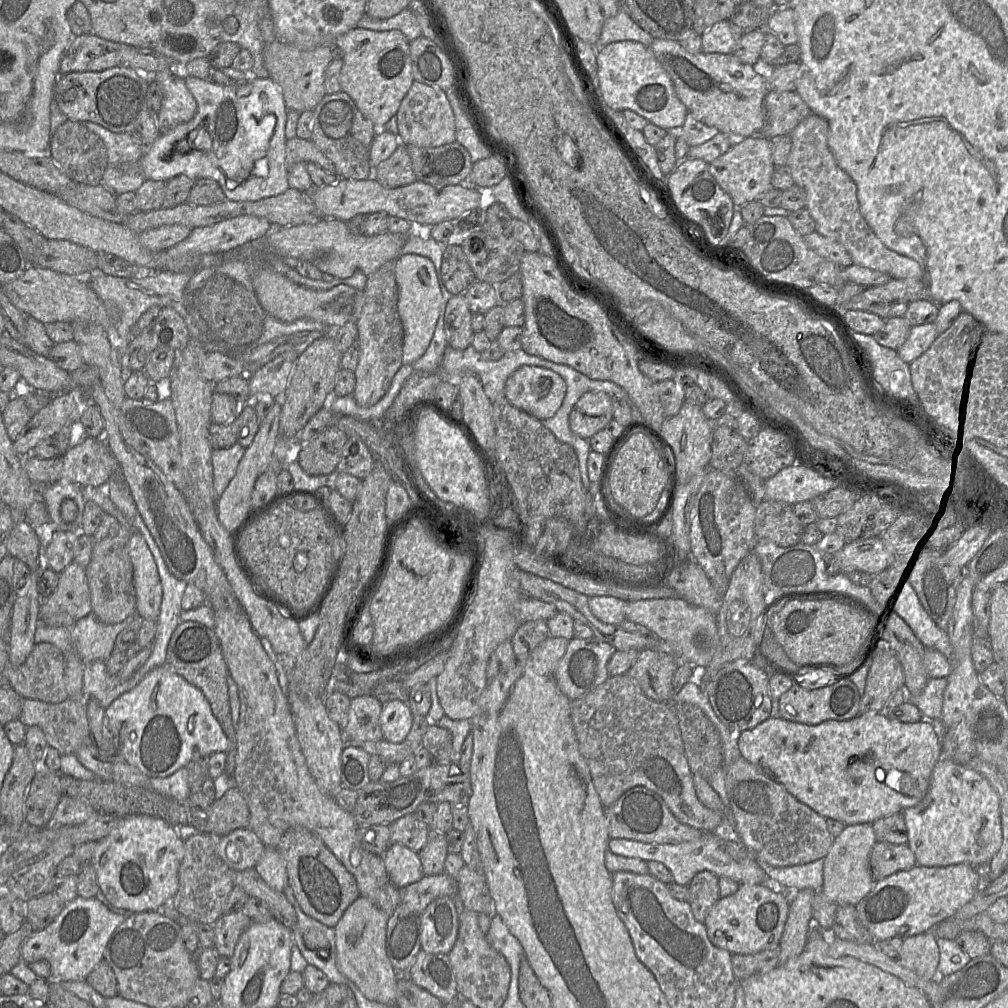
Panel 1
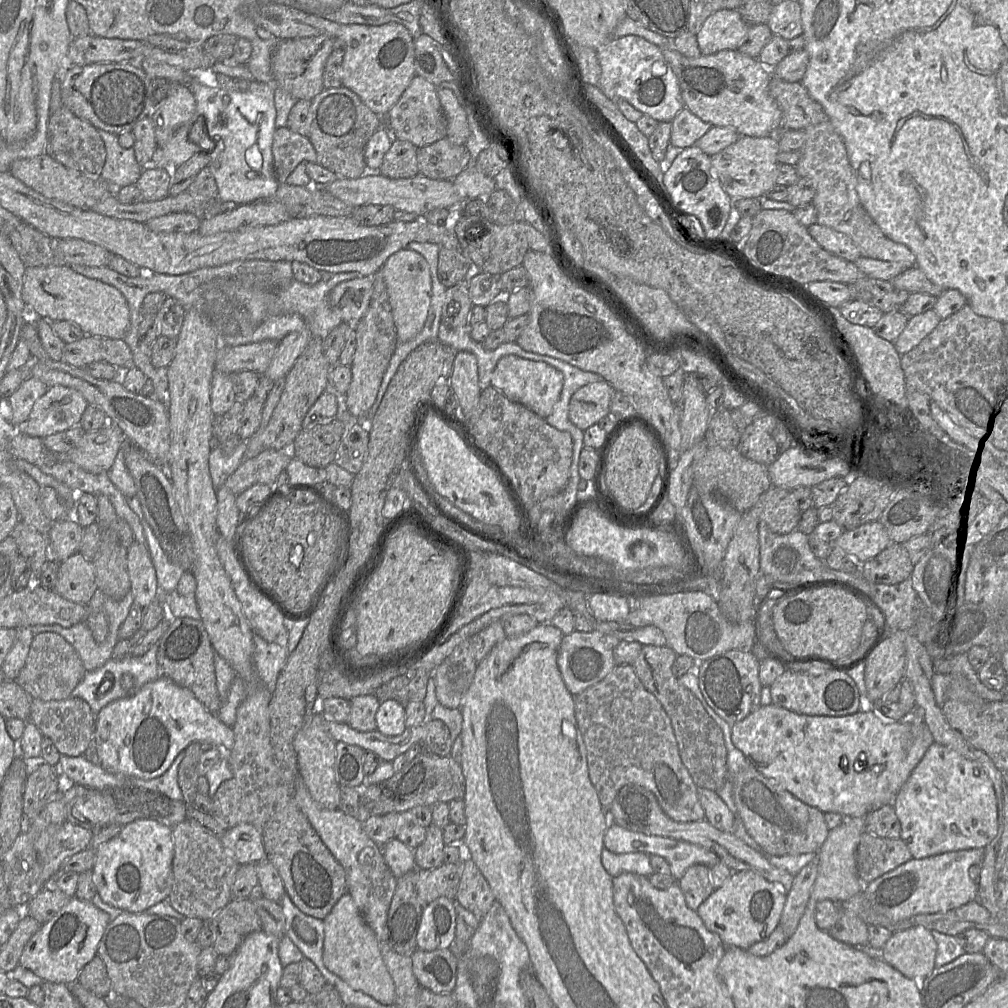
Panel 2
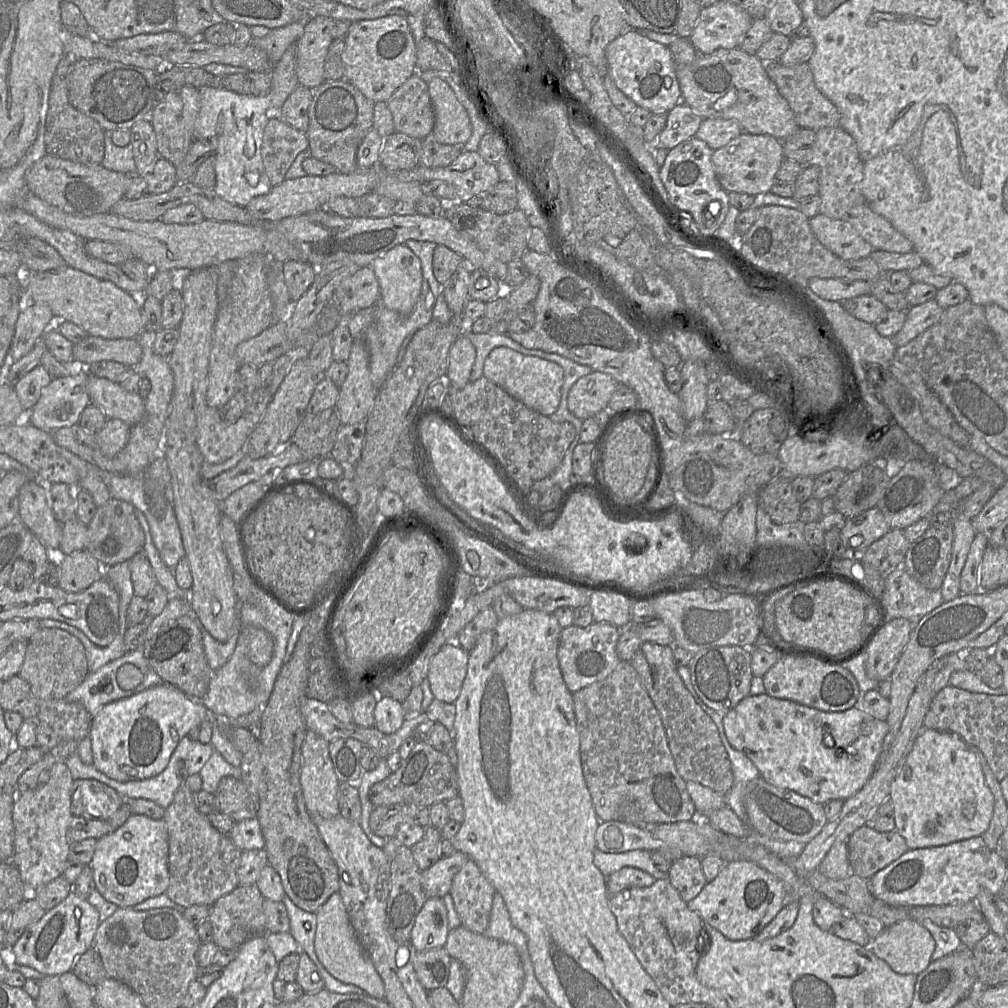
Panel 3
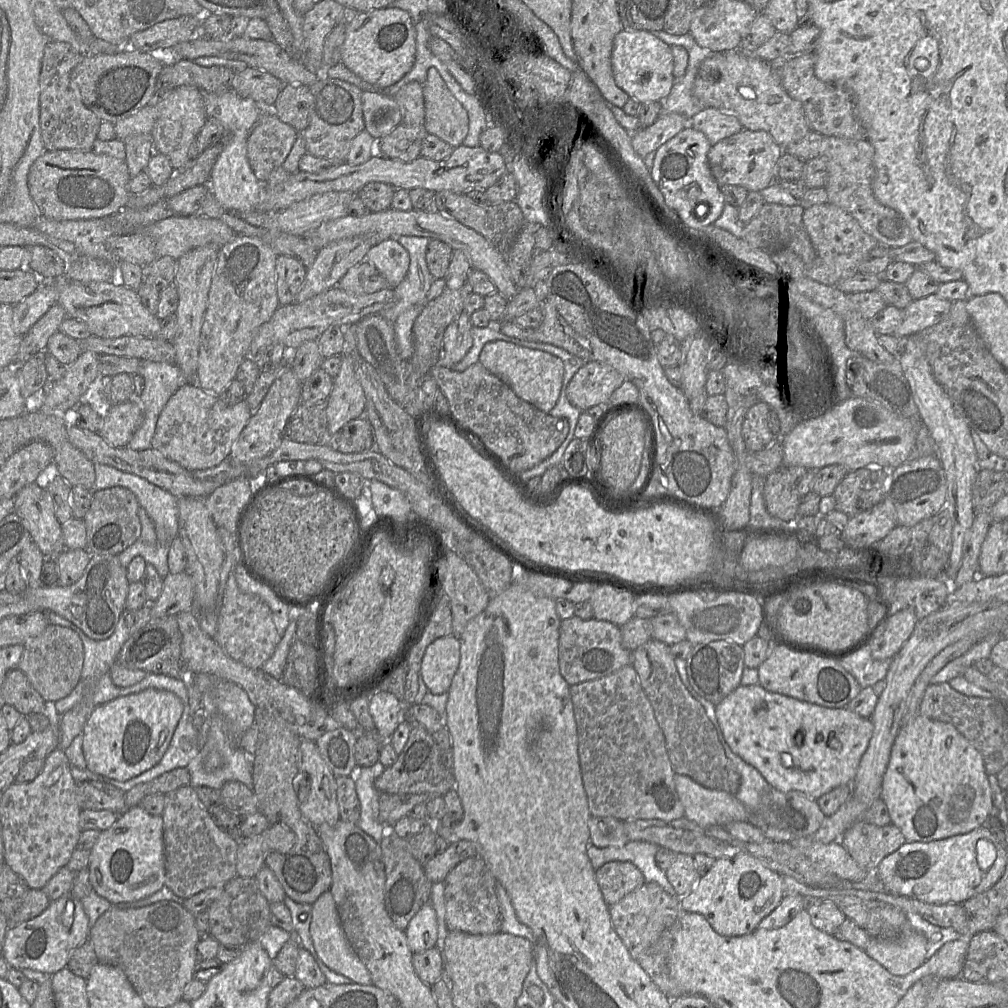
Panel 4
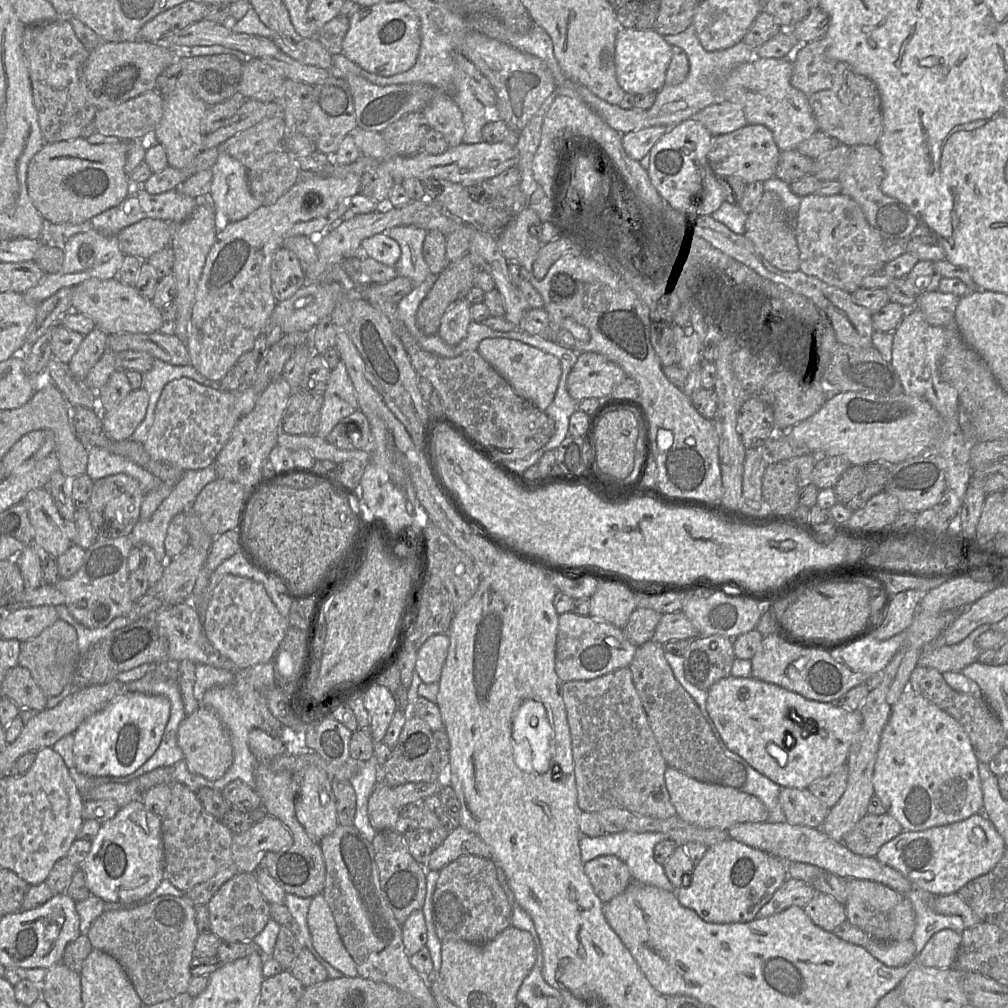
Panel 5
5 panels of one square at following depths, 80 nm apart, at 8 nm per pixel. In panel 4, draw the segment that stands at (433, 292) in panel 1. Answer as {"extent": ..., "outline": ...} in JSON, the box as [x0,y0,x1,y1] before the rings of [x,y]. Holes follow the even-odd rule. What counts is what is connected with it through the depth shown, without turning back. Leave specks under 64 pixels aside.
{"extent":[366,239,410,288],"outline":[[[387,239],[371,246],[366,260],[385,277],[391,288],[403,281],[410,264],[408,251],[396,239]]]}

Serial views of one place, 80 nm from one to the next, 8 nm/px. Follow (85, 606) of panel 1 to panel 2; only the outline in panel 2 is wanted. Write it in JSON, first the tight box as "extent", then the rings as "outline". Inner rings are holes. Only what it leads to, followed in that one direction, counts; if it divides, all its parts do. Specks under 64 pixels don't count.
{"extent":[54,553,96,605],"outline":[[[75,553],[59,563],[54,591],[66,600],[87,605],[96,592],[95,567],[92,561]]]}

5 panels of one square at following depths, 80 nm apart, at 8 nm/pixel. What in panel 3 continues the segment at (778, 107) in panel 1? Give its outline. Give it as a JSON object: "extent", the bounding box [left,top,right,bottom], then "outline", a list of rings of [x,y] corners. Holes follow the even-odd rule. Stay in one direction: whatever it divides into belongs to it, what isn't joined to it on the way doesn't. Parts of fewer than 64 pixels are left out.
{"extent":[765,62,840,132],"outline":[[[765,62],[766,71],[779,93],[788,102],[799,128],[817,132],[827,127],[840,127],[837,107],[817,88],[809,63],[784,66],[780,62]]]}

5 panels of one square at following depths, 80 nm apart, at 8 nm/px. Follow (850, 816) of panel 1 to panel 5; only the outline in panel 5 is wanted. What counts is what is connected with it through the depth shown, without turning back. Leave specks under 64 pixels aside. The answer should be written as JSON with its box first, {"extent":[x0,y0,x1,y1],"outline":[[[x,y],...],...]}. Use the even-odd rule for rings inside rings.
{"extent":[707,676,863,789],"outline":[[[727,676],[707,694],[708,714],[728,750],[781,788],[807,789],[814,780],[846,764],[849,749],[863,728],[858,711],[809,700],[754,677]]]}

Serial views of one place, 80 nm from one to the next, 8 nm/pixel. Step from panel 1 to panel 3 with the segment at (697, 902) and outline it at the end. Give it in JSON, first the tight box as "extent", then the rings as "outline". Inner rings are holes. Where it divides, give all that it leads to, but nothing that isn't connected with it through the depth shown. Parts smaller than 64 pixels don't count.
{"extent":[667,856,707,903],"outline":[[[682,856],[676,859],[667,875],[685,903],[694,899],[707,883],[698,857]]]}

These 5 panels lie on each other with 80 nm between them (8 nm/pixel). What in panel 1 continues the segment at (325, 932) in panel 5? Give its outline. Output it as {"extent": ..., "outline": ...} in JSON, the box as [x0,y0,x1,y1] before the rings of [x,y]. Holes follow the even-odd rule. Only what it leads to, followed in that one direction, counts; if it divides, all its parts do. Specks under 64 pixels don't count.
{"extent":[335,896,397,1005],"outline":[[[360,896],[344,912],[335,926],[336,965],[369,999],[386,1005],[396,1005],[397,974],[386,950],[389,916],[369,899]]]}

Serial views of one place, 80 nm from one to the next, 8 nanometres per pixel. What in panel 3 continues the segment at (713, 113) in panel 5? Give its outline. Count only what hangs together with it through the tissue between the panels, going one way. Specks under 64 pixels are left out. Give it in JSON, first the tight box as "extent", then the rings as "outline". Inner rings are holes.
{"extent":[695,118,742,150],"outline":[[[706,118],[702,120],[695,136],[704,141],[712,150],[717,150],[742,132],[742,127],[736,120]]]}

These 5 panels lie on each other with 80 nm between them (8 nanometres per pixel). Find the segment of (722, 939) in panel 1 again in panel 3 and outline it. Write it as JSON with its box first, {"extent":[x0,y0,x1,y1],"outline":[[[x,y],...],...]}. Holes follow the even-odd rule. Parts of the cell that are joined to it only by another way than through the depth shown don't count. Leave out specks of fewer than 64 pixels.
{"extent":[687,861,786,941],"outline":[[[751,861],[726,862],[718,875],[687,904],[706,923],[732,941],[755,938],[786,903],[781,882]]]}

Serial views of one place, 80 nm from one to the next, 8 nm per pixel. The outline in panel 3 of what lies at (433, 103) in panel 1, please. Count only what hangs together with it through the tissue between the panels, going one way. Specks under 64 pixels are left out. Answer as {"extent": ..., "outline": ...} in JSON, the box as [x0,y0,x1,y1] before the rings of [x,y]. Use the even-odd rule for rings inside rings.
{"extent":[388,74,435,140],"outline":[[[413,74],[388,99],[394,129],[410,137],[423,140],[431,134],[435,115],[428,83]]]}

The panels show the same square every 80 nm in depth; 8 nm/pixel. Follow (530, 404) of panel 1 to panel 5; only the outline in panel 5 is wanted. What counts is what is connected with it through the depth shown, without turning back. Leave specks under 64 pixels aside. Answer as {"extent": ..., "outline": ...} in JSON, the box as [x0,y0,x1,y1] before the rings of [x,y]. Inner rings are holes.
{"extent":[477,338,561,411],"outline":[[[506,338],[483,339],[477,351],[510,384],[518,396],[542,411],[551,404],[561,377],[561,364],[557,357],[522,342]]]}

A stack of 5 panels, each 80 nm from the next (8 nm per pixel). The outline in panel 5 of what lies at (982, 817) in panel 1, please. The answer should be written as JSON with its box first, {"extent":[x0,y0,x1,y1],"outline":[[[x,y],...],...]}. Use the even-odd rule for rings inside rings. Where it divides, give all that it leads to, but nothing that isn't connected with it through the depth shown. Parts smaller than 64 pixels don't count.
{"extent":[872,686,983,831],"outline":[[[909,686],[894,704],[881,734],[872,778],[874,793],[904,831],[949,825],[983,811],[978,763],[962,726]]]}

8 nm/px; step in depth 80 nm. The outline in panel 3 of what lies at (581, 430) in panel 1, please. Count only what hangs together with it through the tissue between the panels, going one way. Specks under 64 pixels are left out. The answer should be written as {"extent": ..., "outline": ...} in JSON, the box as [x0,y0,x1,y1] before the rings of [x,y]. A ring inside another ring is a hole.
{"extent":[568,370,618,419],"outline":[[[593,370],[580,377],[571,387],[568,409],[579,419],[593,418],[598,412],[607,409],[618,384],[610,375]]]}

